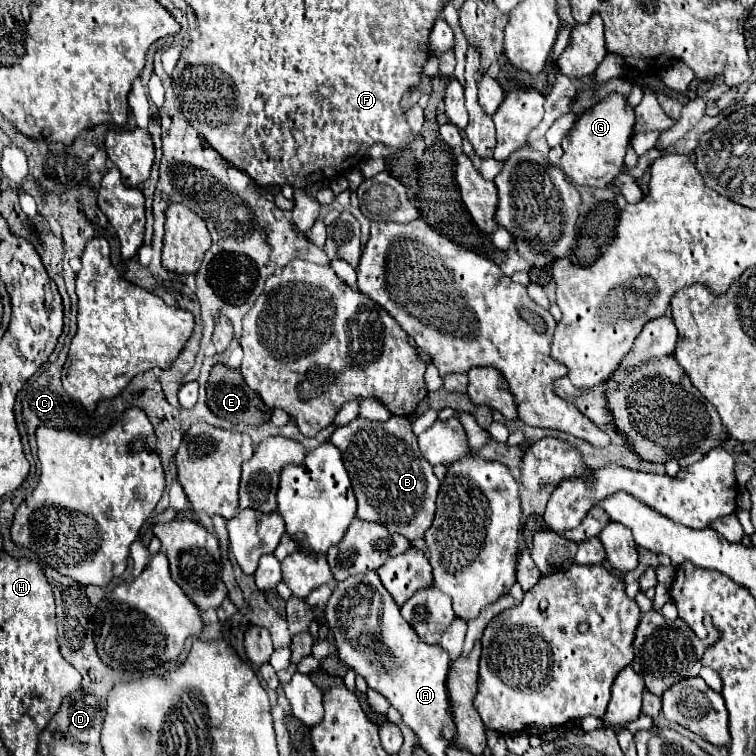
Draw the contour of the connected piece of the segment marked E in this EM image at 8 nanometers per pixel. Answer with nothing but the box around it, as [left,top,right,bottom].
[183,363,335,451]

